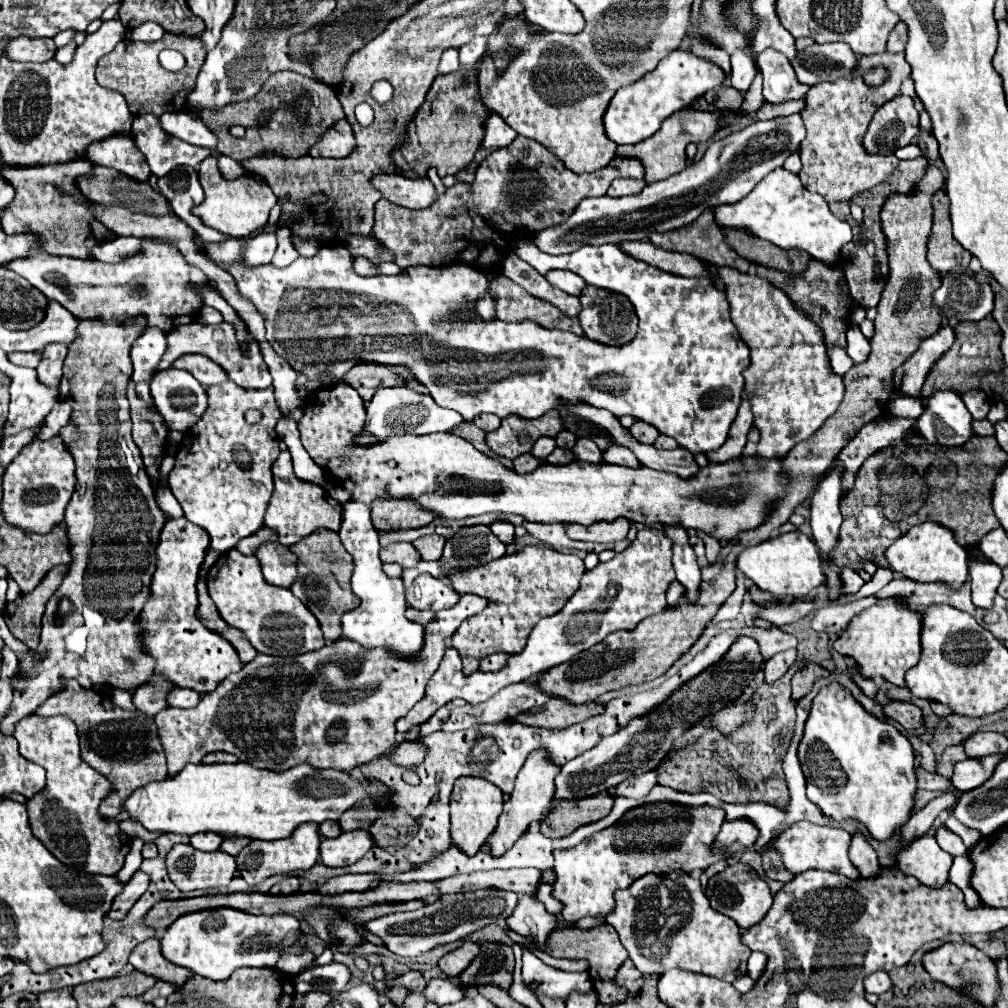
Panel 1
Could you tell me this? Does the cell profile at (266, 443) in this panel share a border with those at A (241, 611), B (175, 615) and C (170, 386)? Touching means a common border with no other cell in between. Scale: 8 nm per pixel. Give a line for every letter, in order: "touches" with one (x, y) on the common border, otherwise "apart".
A: touches (227, 551)
B: touches (201, 527)
C: touches (201, 414)

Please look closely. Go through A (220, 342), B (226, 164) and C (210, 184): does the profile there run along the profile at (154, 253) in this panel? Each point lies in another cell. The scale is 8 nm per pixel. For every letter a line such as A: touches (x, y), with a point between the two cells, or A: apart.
A: touches (180, 325)
B: apart
C: apart

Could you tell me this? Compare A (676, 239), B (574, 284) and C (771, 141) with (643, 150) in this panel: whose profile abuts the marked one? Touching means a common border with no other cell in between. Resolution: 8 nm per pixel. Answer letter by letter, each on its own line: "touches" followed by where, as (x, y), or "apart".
A: apart
B: apart
C: touches (669, 176)

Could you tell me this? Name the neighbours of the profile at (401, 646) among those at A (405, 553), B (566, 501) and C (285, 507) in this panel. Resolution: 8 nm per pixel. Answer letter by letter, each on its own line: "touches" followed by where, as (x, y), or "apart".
A: touches (379, 556)
B: touches (362, 503)
C: touches (341, 518)

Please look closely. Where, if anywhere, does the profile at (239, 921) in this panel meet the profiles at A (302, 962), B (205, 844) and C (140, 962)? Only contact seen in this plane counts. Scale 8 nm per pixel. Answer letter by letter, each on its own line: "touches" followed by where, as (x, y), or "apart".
A: touches (278, 957)
B: apart
C: touches (169, 959)

